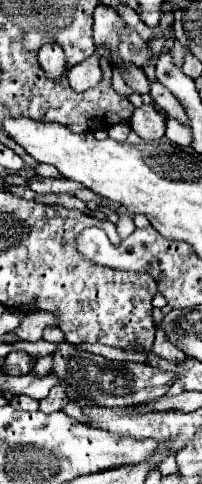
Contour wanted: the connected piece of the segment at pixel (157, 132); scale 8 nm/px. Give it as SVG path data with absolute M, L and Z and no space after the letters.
M142 105L134 109L130 117L130 127L136 131L144 141L156 141L164 137L166 129L166 117L156 111L154 105Z

